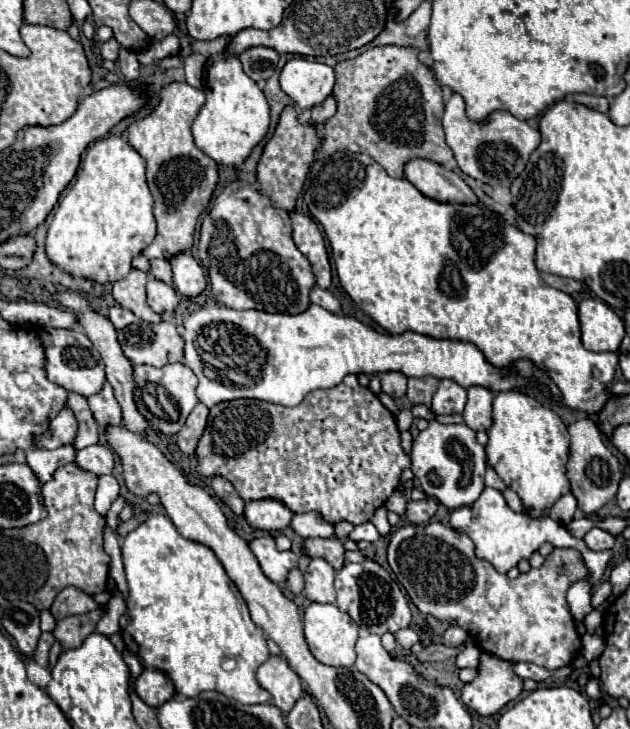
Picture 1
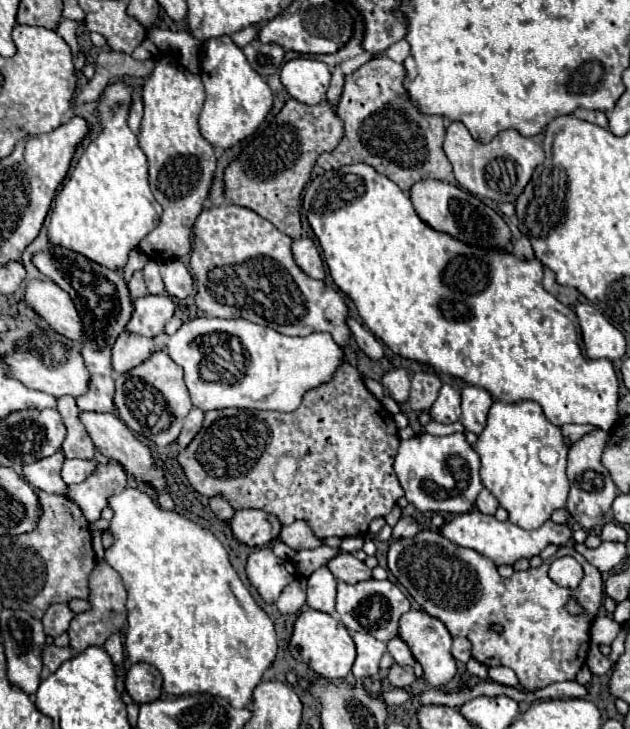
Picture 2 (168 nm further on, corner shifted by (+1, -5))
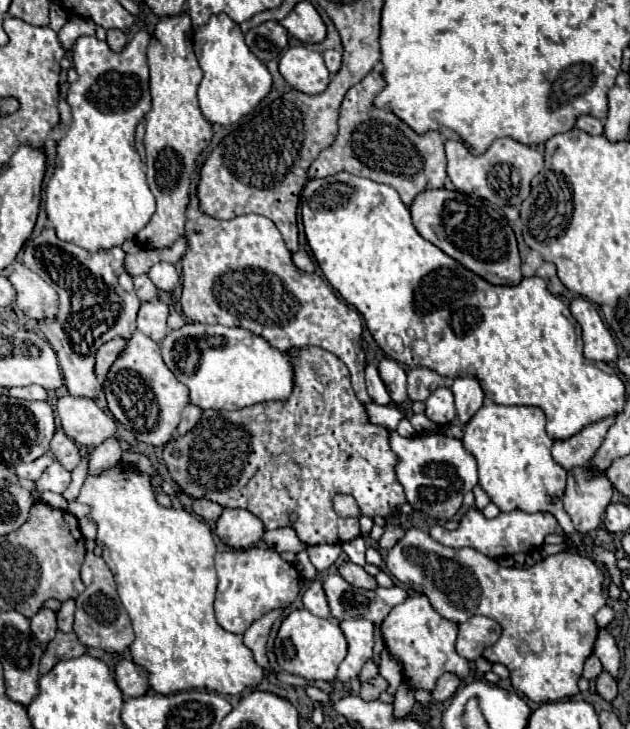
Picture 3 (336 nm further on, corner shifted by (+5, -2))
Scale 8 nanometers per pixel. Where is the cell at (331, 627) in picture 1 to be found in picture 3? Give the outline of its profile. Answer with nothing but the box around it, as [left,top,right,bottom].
[273,609,347,681]

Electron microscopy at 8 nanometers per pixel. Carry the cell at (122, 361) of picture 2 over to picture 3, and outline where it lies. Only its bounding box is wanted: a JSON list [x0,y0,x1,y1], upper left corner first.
[95,339,125,381]

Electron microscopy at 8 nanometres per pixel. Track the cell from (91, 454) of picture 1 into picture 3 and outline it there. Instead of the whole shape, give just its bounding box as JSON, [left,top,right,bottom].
[35,461,71,493]

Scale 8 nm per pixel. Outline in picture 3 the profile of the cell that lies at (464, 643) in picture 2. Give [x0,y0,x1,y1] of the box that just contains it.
[457,617,501,661]

